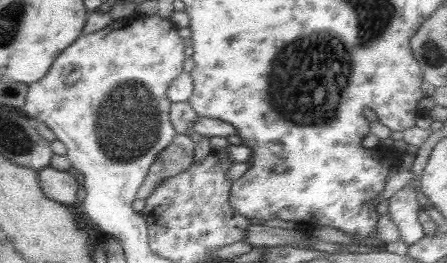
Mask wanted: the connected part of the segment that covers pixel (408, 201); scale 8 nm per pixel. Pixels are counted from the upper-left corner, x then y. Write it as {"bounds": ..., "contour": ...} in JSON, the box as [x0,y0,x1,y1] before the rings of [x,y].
{"bounds":[387,184,424,246],"contour":[[[408,184],[405,188],[400,188],[394,193],[388,200],[387,214],[390,221],[396,226],[400,239],[410,246],[424,236],[422,225],[417,220],[422,203],[418,200],[413,184]]]}

